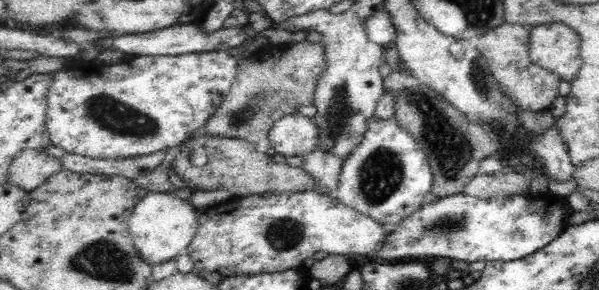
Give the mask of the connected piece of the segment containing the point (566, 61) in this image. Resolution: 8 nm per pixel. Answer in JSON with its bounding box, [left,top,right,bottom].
[528,22,582,82]

